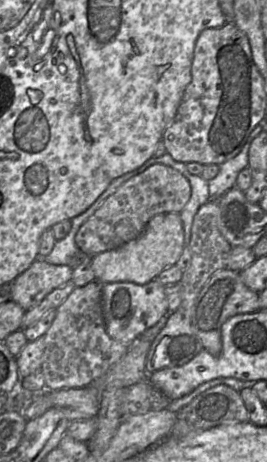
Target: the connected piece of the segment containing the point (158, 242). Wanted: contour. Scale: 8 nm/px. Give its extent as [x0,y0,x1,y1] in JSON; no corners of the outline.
[91,212,184,284]

